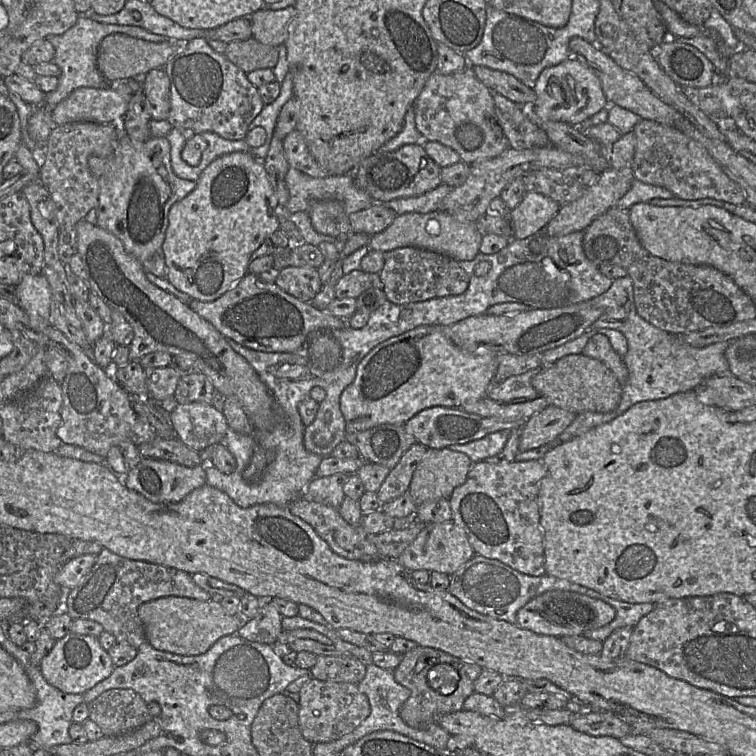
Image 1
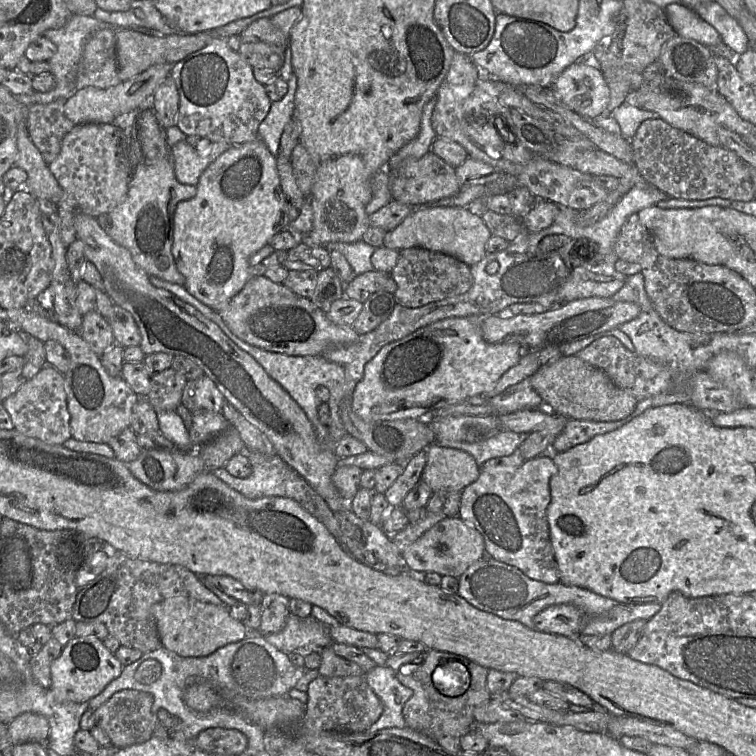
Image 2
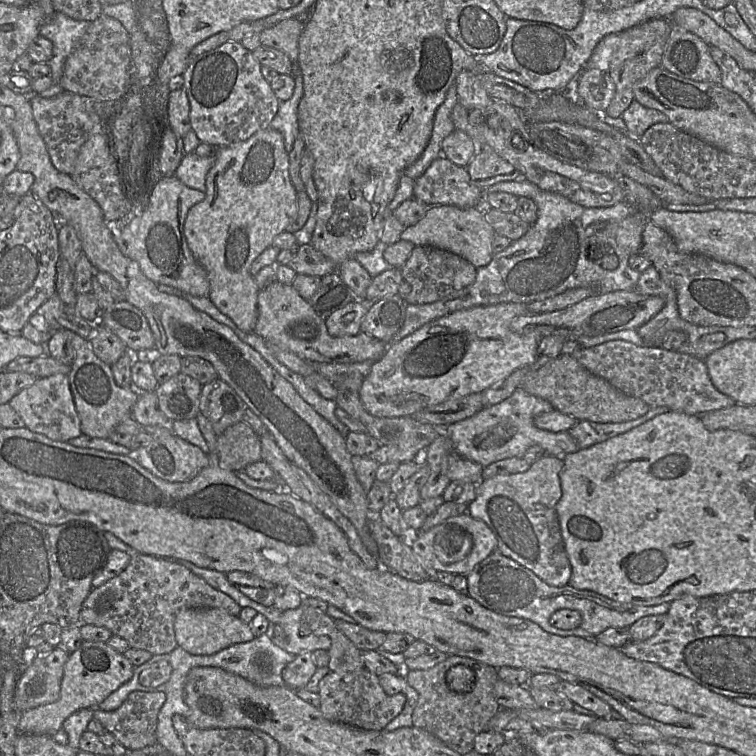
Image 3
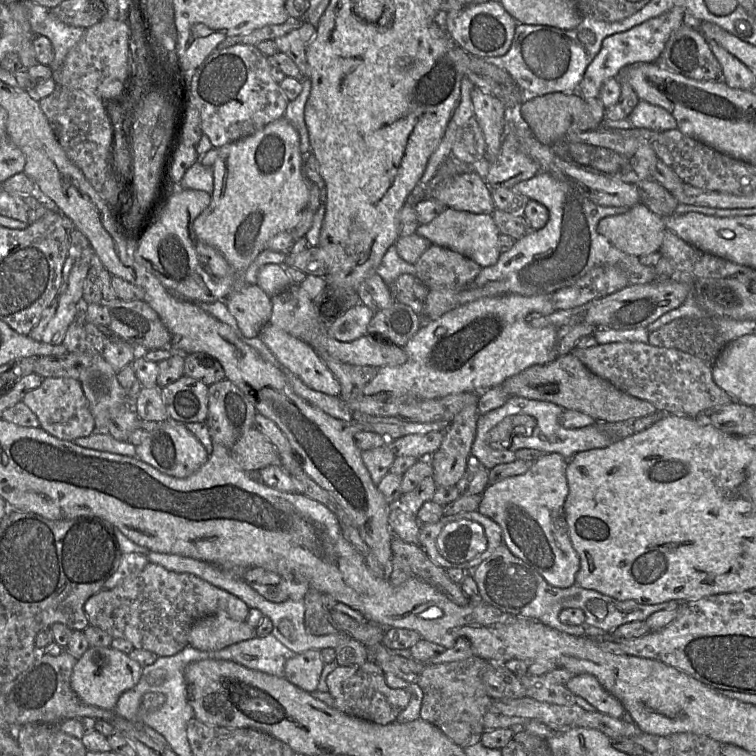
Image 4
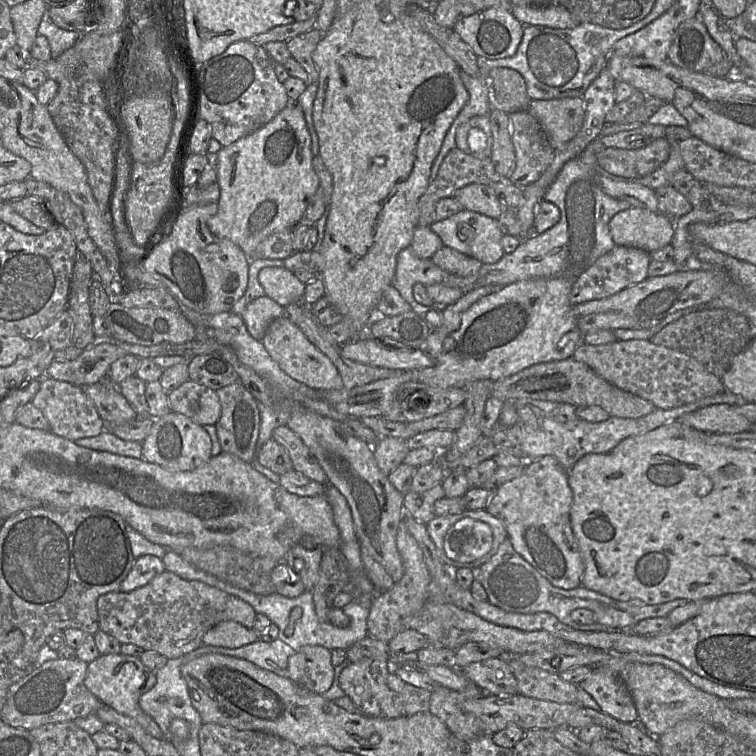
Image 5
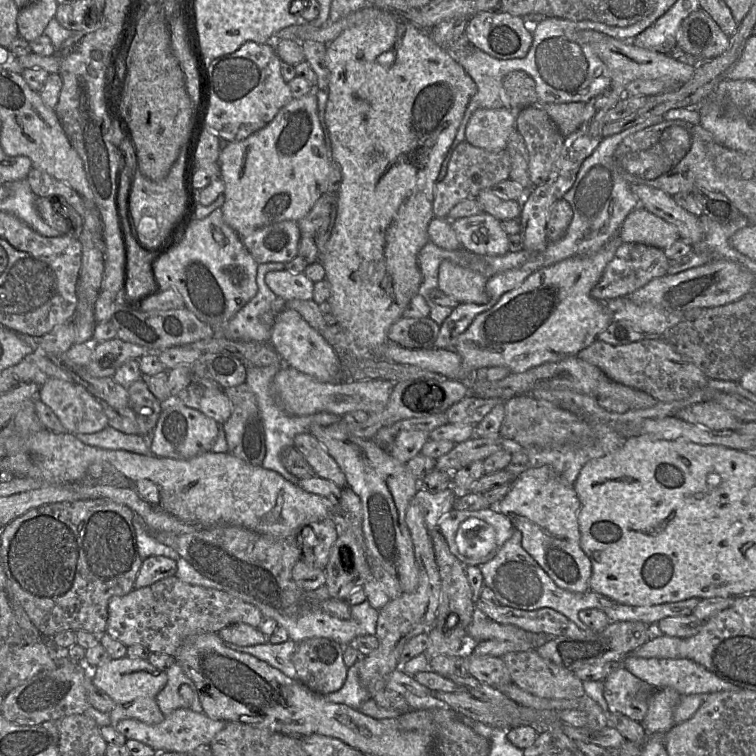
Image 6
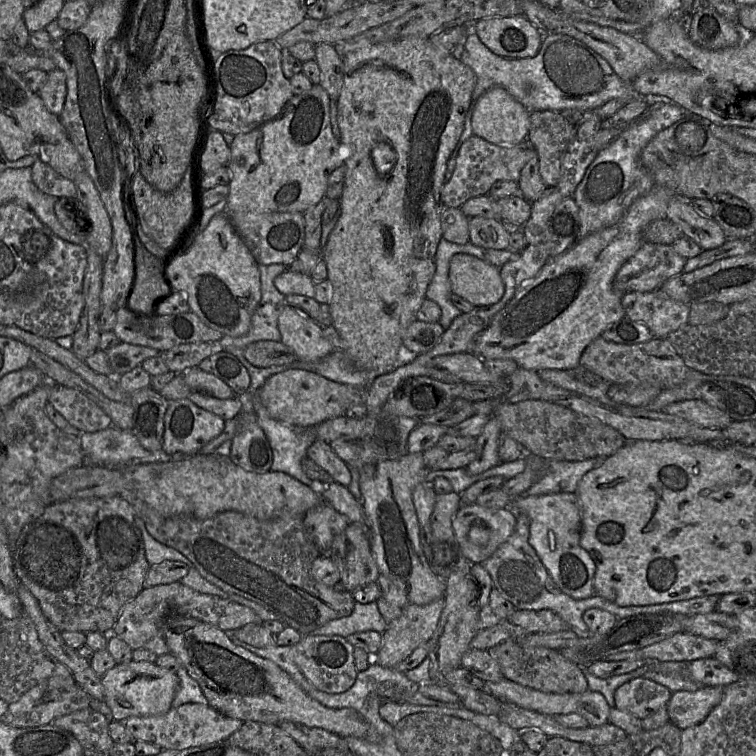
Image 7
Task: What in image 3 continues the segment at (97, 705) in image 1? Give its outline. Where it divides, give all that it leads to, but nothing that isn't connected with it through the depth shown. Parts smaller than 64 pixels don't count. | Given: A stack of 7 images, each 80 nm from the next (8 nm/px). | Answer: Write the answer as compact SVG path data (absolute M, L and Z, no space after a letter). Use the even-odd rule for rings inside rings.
M133 691L114 711L93 709L93 716L110 732L127 750L143 749L156 743L156 726L158 713L166 700L163 692Z

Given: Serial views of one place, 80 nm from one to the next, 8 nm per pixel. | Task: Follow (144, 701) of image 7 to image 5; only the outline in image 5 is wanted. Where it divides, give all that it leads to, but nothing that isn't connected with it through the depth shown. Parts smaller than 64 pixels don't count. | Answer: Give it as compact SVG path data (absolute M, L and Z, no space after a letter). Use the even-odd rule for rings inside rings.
M122 653L100 655L88 663L84 684L101 703L110 706L120 714L135 719L154 738L167 740L155 720L139 705L141 696L156 684L156 675L155 670L147 668L138 657Z

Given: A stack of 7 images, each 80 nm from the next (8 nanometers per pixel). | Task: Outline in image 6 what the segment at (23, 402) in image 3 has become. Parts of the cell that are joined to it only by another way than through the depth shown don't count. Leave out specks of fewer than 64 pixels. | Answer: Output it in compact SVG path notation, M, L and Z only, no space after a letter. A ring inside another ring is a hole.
M43 378L37 400L48 406L72 435L97 433L108 427L108 418L95 397L76 382Z

